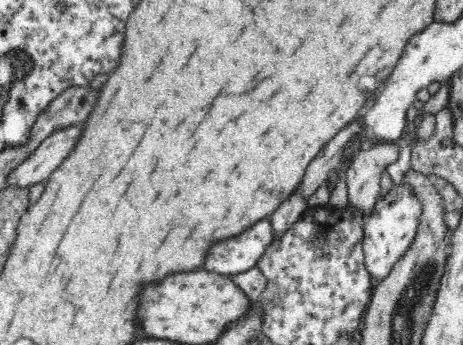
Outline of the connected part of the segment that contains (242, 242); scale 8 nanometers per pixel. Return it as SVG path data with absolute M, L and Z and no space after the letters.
M268 218L258 220L237 236L215 244L202 268L222 275L236 275L255 266L273 243L273 227Z

